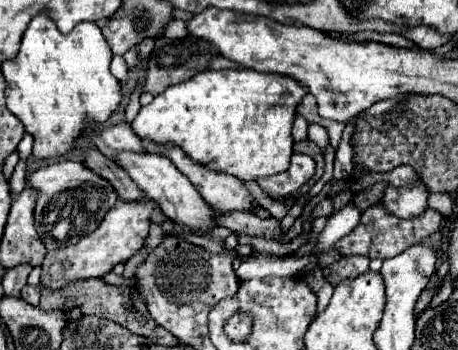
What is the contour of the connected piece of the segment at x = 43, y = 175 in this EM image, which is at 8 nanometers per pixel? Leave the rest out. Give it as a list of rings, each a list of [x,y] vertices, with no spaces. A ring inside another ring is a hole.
[[[72,160],[56,162],[36,170],[26,180],[26,186],[36,192],[34,226],[48,250],[56,250],[64,244],[74,244],[82,236],[94,232],[104,220],[106,212],[118,202],[118,196],[108,180],[94,174],[84,164]]]

